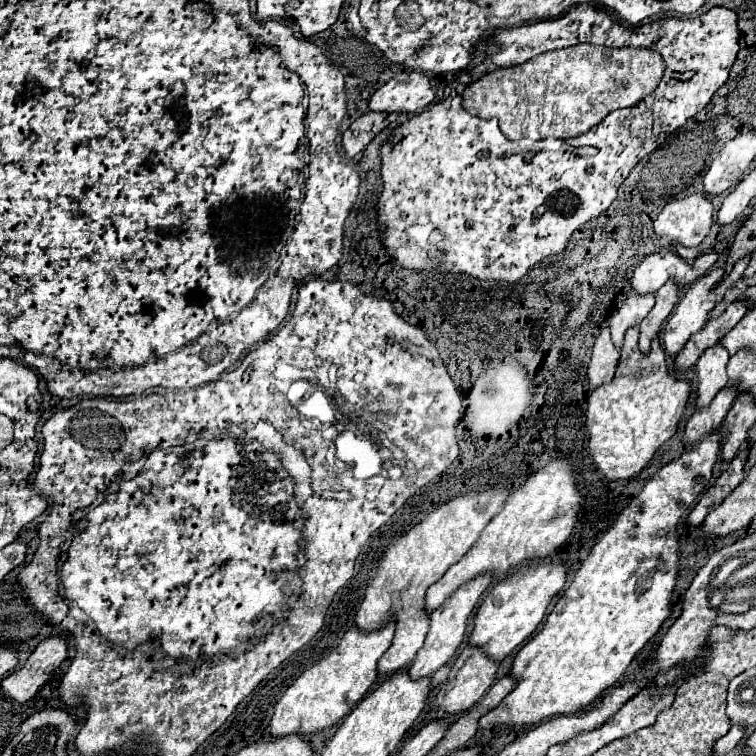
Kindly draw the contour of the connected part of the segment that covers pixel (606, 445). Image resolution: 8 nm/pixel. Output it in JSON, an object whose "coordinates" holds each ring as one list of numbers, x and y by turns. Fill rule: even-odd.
{"coordinates":[[630,328,614,380,588,396,584,424,590,434,588,452,596,468,608,480,628,480,636,476,652,460,654,452,674,436,688,396,690,384,668,374,666,354,658,338,652,342,650,354,642,354,638,350,638,328]]}

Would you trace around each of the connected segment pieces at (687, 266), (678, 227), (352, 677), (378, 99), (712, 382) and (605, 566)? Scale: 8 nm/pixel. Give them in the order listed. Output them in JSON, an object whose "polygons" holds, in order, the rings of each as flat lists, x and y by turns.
{"polygons":[[[662,250,648,254,634,270,632,276,632,292,638,296,644,294,654,294,660,286,664,286,670,278,674,280,676,286,688,286,696,278,704,276,716,262,716,254,702,254,696,260,682,260,670,250]],[[692,194,666,204,652,226,658,236,668,236,686,248,696,248,710,232,712,210,708,196]],[[388,624,384,630,370,634,364,634,352,626,342,636,342,642,320,662,306,668,276,702,270,720,270,734,276,738,288,734,314,734,334,726,338,720,350,714,350,710,364,698,364,694,376,682,376,662,392,644,392,636,394,624]],[[402,72,400,76,388,80,372,94,368,102,368,110,414,114,426,108,432,100,434,100,434,92,430,88,430,80,426,74]],[[716,344,708,348,696,362,696,378,698,378,696,406,698,408,706,406,716,396,716,392,728,384,728,376,726,376,728,358,730,358,728,352,720,344]],[[710,434,706,436,694,450,690,452,684,452,678,460,666,464,662,470,658,470,650,480,648,484,644,486,644,490,622,510,622,514,618,516,618,520,614,522,614,526,600,538,600,542,590,550,588,558,582,562,580,570,576,572,570,588,558,598,558,602,554,604,550,616,546,618,542,630,538,634,534,634,522,648,520,652,516,654,514,658,514,664,512,664,512,670,510,670,510,678,514,678,516,686,514,690,494,708,490,710,488,714,484,714,480,720,478,720,478,728,484,730,484,728,490,728,490,726,514,726,514,728,522,728,522,726,532,726,532,724,540,724,544,722,546,718,552,718,552,716,568,716,568,714,574,714,578,712,580,708,588,706,590,702,594,702,606,688,610,688,622,674,624,670,628,668,628,664,632,662,632,658,646,646,646,642,658,632,658,628,662,626,662,622,670,616,670,598,672,598,672,590,674,590,674,584,676,584,676,574,678,574,678,542,676,542,676,524,680,522,680,518,684,516,686,510,690,510,690,506,694,504,694,500,698,498,698,494,708,486,710,478,712,478,712,468,714,468,714,462,718,458,718,452,720,452,720,434]]]}

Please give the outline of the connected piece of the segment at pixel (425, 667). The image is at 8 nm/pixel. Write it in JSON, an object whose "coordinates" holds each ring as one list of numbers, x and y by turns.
{"coordinates":[[488,574,484,576,478,576,474,578,472,582,464,584,462,588,458,588,454,592,454,596,450,596,442,606,438,606,438,610,432,612,430,616,430,630,428,630,428,636,424,640,424,646,418,650,414,662,410,664,408,668,408,674,410,678,426,678,426,676,432,676,438,668,442,668,456,652,456,648,462,644,464,640,464,632,466,632,466,620,468,616,472,614,472,610,476,608,480,596,486,592,486,588,492,584,492,578]]}

